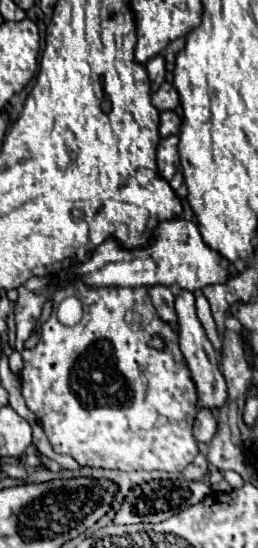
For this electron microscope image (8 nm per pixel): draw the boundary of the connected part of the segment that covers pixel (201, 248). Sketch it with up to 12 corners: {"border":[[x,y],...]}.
{"border":[[191,220],[143,250],[103,242],[73,274],[99,286],[197,290],[231,278]]}

